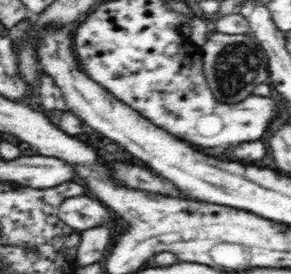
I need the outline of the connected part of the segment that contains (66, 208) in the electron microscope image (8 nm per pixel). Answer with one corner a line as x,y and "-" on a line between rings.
86,194
66,198
59,206
59,219
73,230
80,232
116,222
118,217
103,203

